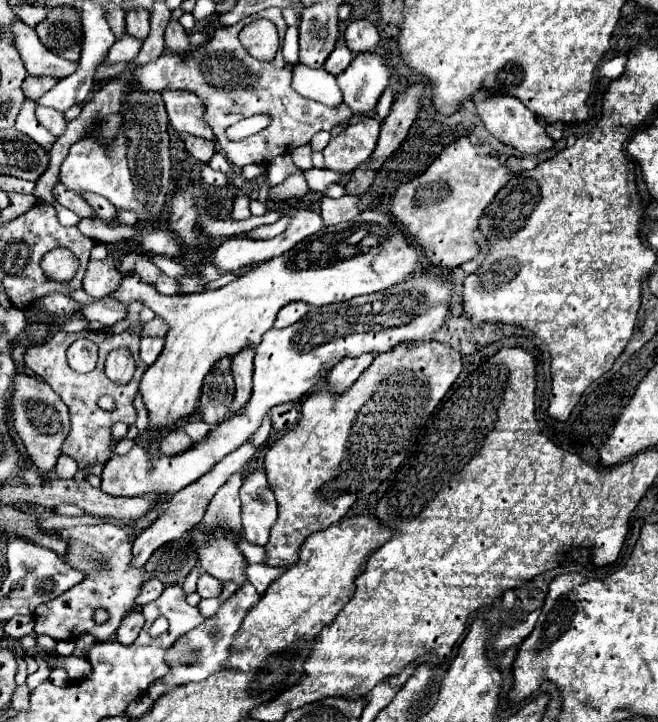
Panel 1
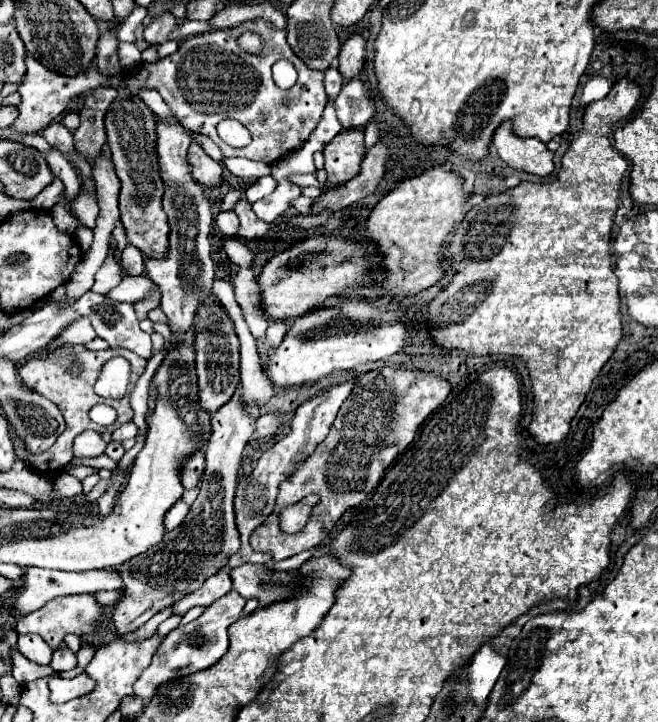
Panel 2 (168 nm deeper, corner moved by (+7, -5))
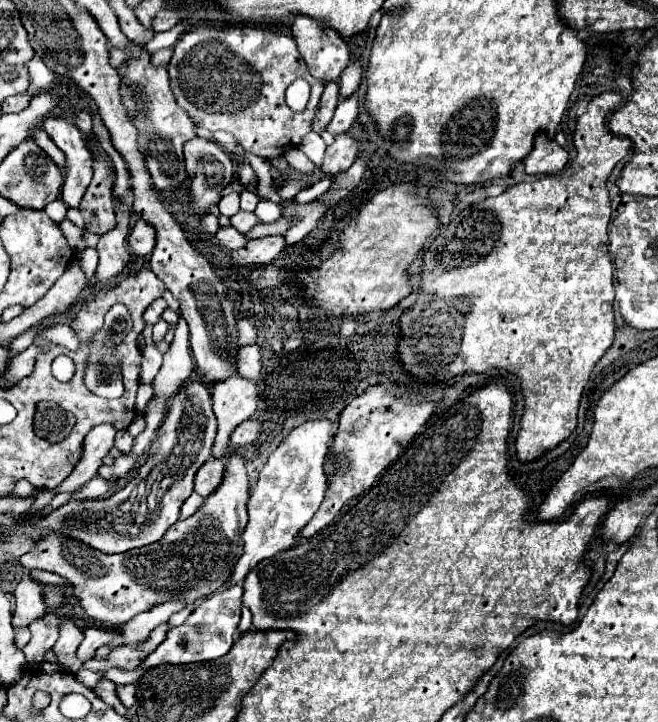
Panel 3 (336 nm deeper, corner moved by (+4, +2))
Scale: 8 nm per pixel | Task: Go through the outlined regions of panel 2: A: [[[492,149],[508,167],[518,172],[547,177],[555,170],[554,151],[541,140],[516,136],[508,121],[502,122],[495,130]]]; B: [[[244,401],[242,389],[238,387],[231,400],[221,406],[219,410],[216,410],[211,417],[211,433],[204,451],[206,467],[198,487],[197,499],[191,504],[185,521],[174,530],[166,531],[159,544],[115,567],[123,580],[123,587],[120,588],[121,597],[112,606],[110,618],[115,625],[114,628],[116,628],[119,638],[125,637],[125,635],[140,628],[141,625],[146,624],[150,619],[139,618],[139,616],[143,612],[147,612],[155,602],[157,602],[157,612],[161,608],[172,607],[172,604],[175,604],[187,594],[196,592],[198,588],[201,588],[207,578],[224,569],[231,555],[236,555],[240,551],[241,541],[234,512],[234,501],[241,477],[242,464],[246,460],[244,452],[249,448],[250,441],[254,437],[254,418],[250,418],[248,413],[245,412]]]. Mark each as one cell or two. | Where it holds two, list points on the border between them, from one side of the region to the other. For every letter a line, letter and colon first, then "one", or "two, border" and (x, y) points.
A: one
B: one

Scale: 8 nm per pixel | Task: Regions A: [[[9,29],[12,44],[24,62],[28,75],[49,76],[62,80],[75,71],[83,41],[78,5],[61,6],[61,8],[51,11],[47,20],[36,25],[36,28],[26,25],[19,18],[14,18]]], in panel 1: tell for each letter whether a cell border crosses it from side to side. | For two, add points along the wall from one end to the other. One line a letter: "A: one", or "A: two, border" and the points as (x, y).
A: two, border (35, 28), (37, 37), (47, 48), (75, 63)

